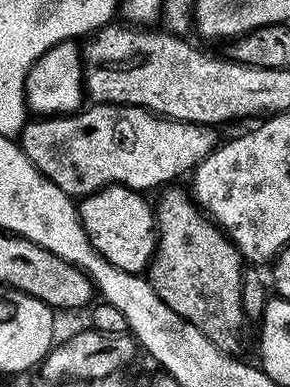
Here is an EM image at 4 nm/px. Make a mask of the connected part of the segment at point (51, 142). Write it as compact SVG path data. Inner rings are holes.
M90 104L72 114L27 121L20 145L28 160L56 188L71 196L85 196L112 185L157 191L173 183L173 178L189 175L216 149L220 138L214 133L199 122L177 122L139 106Z

